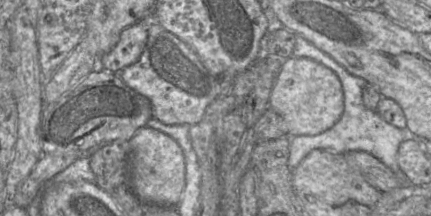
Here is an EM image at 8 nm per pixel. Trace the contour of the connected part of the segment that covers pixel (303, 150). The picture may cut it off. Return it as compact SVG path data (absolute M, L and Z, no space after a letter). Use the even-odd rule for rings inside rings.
M296 36L293 57L308 58L331 69L340 79L344 95L344 111L340 119L328 130L317 135L301 135L289 138L288 166L294 169L312 150L322 149L331 153L345 154L350 151L365 151L383 162L400 179L402 184L410 184L398 164L398 149L404 139L403 129L407 122L401 106L393 99L382 97L377 110L365 107L362 90L366 80L350 74L329 55L318 49L302 36Z

